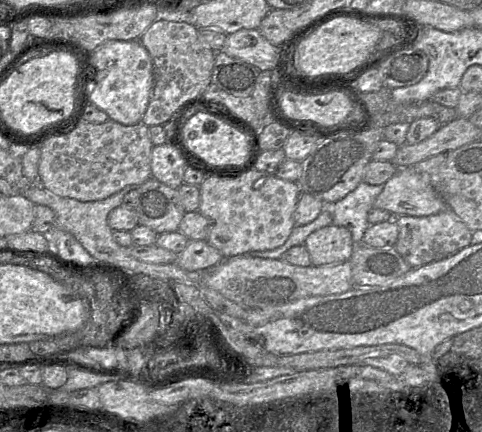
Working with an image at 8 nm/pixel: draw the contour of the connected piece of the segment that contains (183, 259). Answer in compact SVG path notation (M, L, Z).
M207 240L189 241L187 247L177 255L176 264L186 271L211 270L224 259Z

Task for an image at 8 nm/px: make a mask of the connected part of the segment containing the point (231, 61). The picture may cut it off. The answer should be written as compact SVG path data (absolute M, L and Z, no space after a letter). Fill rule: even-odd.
M216 52L211 83L236 97L251 96L260 71L253 65L226 53Z

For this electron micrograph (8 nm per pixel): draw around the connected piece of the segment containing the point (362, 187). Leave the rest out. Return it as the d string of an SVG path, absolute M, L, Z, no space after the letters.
M362 181L353 191L335 203L324 203L324 211L330 211L333 225L346 227L354 244L362 244L365 231L370 226L368 213L382 192L383 185L370 185Z

